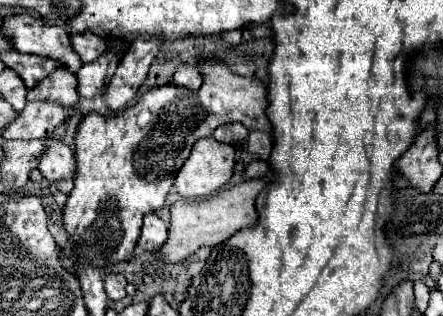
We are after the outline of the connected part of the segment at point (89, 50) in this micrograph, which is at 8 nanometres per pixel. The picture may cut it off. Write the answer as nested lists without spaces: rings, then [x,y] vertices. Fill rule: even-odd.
[[[71,32],[69,38],[71,38],[71,46],[75,48],[83,64],[95,60],[105,50],[105,40],[101,36],[95,36],[93,32],[77,32],[77,34]]]

